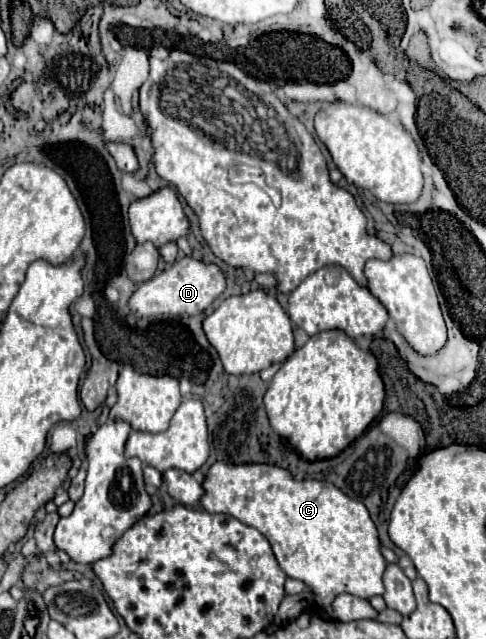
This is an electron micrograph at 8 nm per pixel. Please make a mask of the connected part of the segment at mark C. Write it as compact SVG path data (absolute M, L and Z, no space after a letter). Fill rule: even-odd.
M216 461L208 469L202 487L204 495L200 497L200 505L208 513L226 513L250 527L256 527L270 541L284 573L292 579L304 581L316 593L316 603L320 607L330 607L334 597L340 593L350 593L362 599L384 593L382 573L386 569L386 561L380 553L378 531L368 515L368 509L360 501L344 495L332 483L296 481L288 469L278 465L230 465Z

